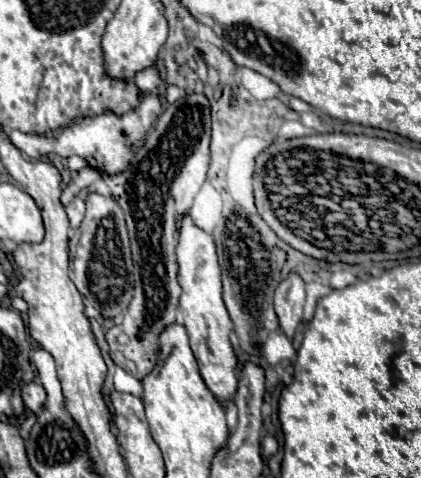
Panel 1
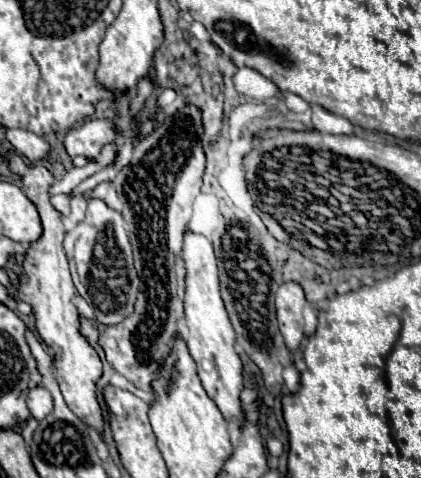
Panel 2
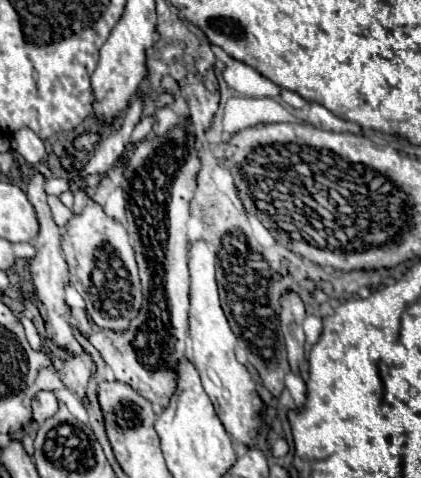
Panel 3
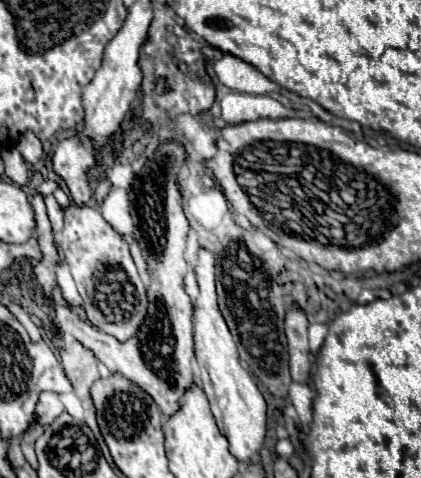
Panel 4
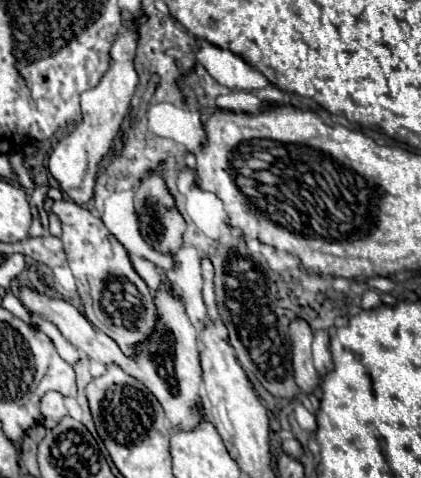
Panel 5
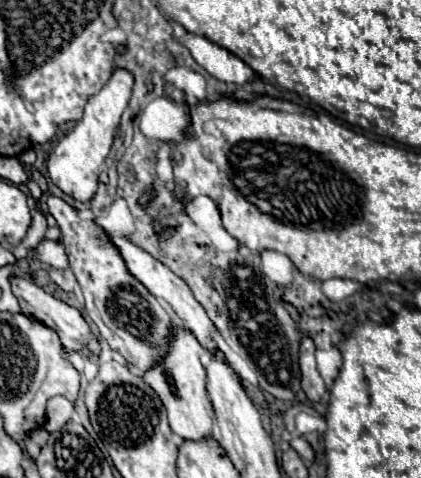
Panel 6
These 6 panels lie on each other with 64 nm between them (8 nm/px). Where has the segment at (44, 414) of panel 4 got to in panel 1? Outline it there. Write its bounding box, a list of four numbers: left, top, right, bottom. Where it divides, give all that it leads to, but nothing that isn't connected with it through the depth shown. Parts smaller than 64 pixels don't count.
[22,382,46,414]

